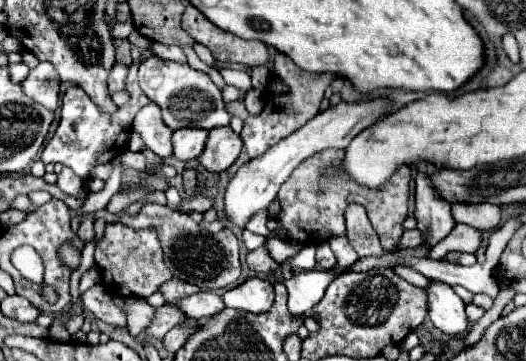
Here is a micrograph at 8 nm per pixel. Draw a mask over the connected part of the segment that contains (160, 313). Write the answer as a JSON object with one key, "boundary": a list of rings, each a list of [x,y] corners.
{"boundary":[[[165,304],[165,306],[157,308],[153,322],[147,326],[147,334],[149,334],[151,338],[159,338],[159,340],[161,340],[167,330],[171,330],[177,322],[181,322],[181,318],[185,318],[185,314],[183,314],[181,308],[177,308],[177,306],[167,306],[167,304]]]}

